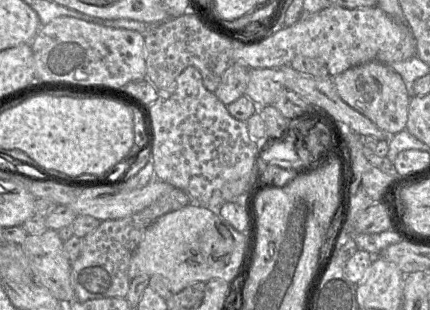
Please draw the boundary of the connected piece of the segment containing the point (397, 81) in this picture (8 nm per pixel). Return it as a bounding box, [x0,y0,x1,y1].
[333,61,410,138]

